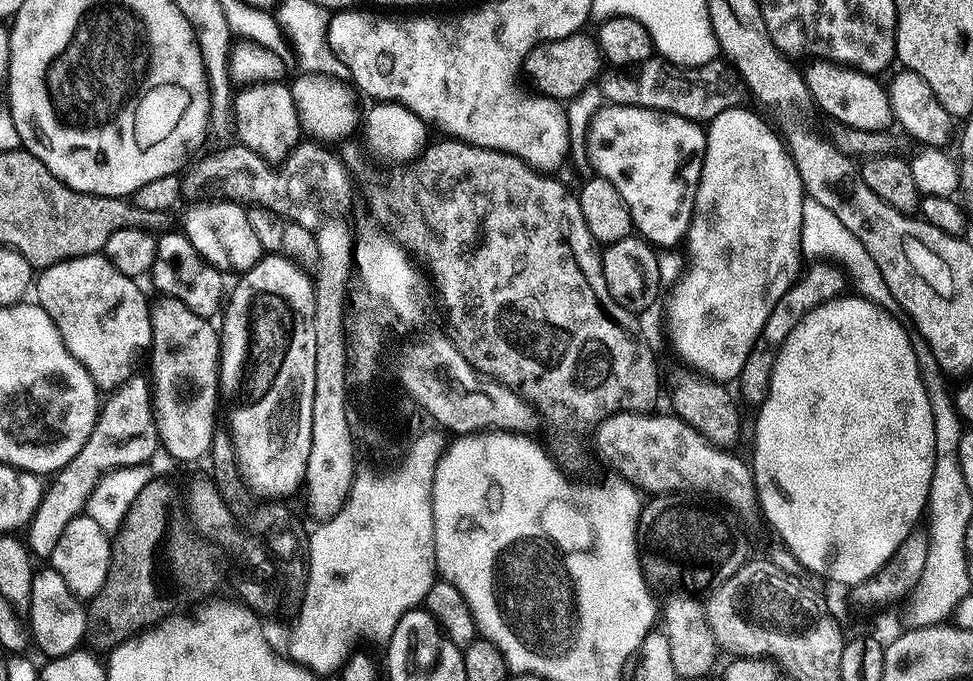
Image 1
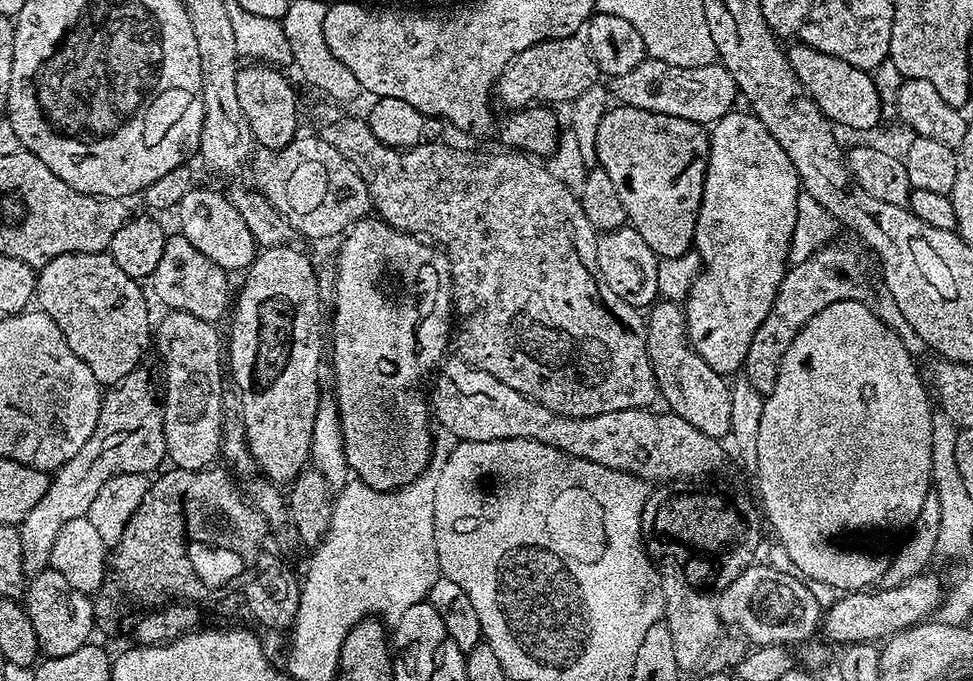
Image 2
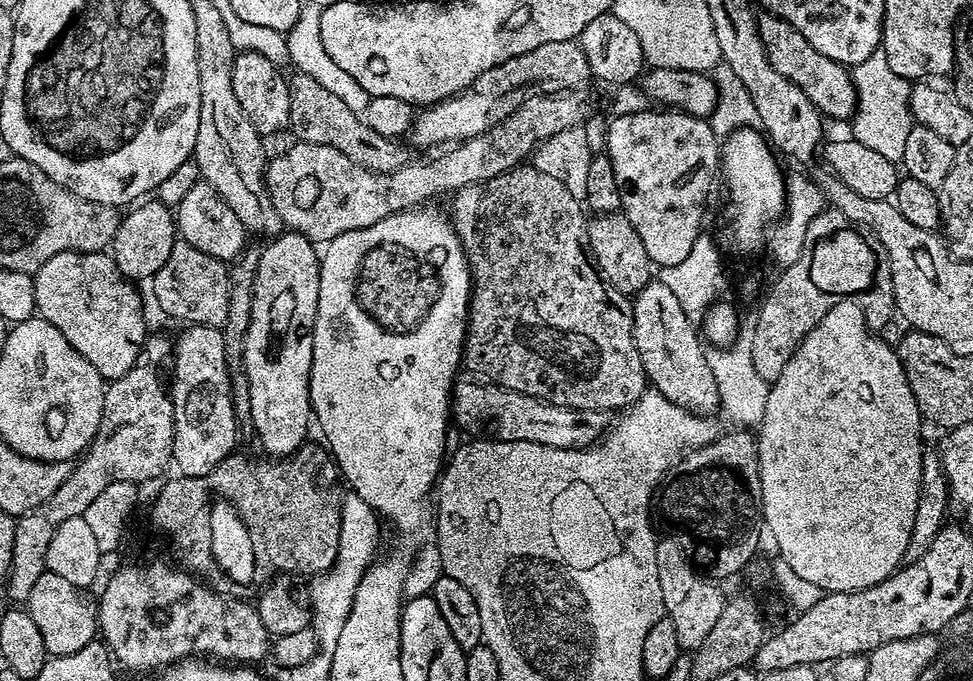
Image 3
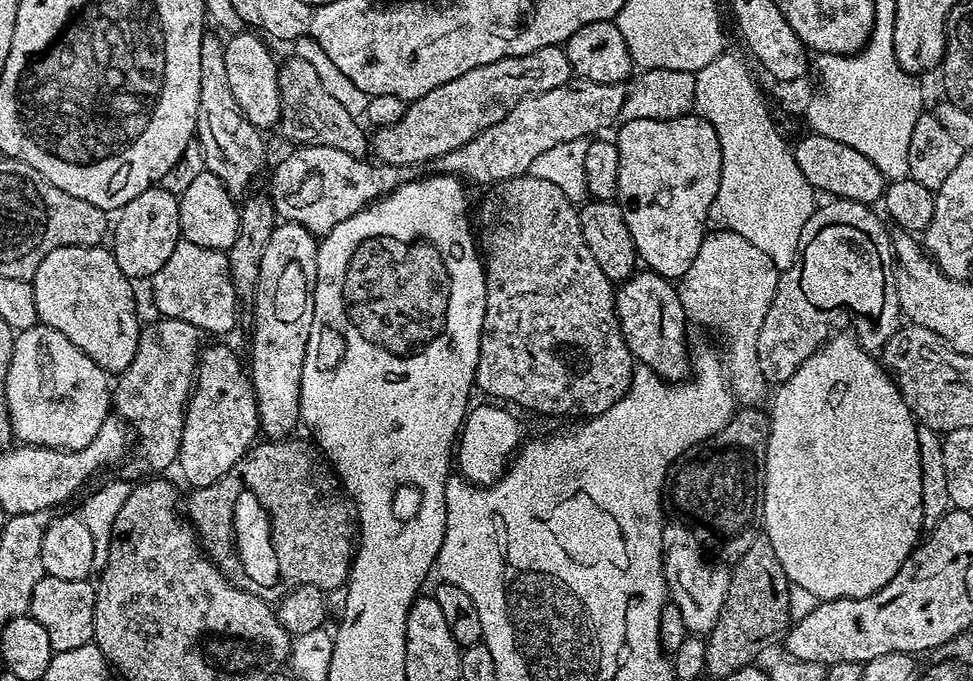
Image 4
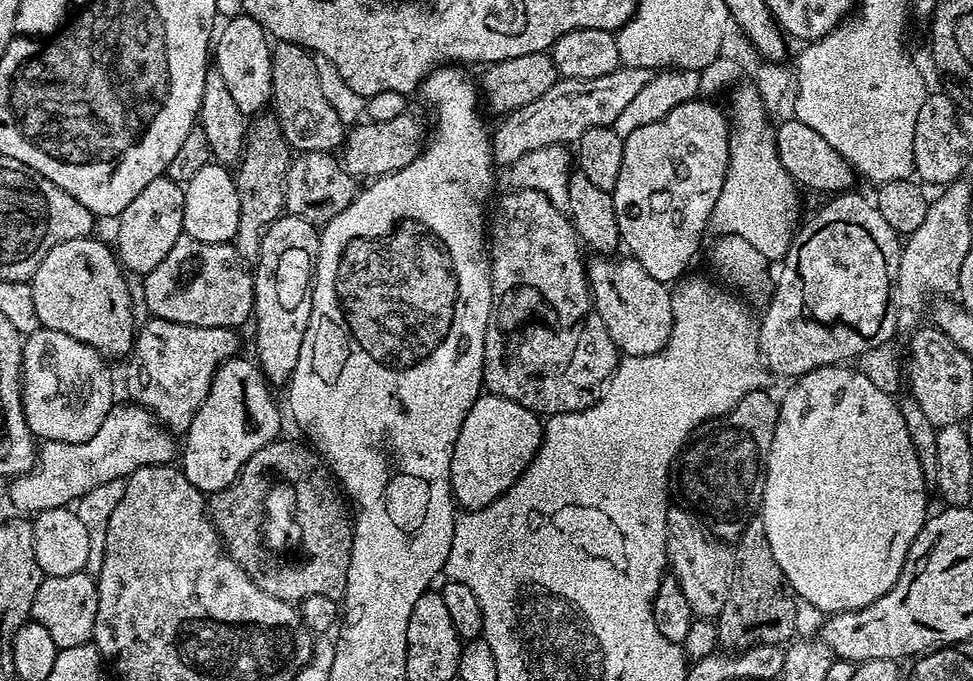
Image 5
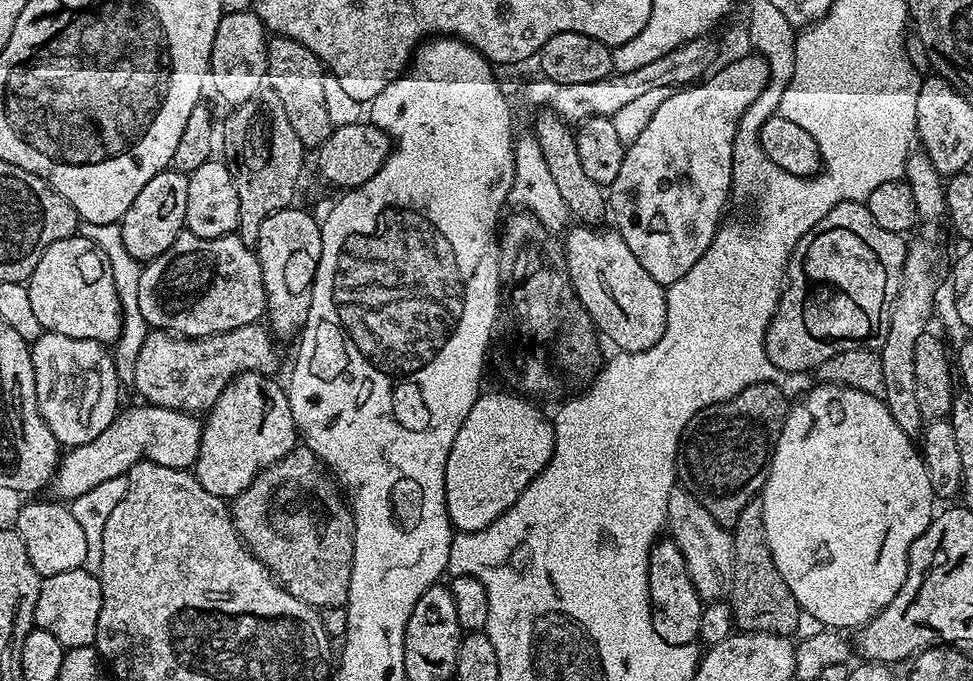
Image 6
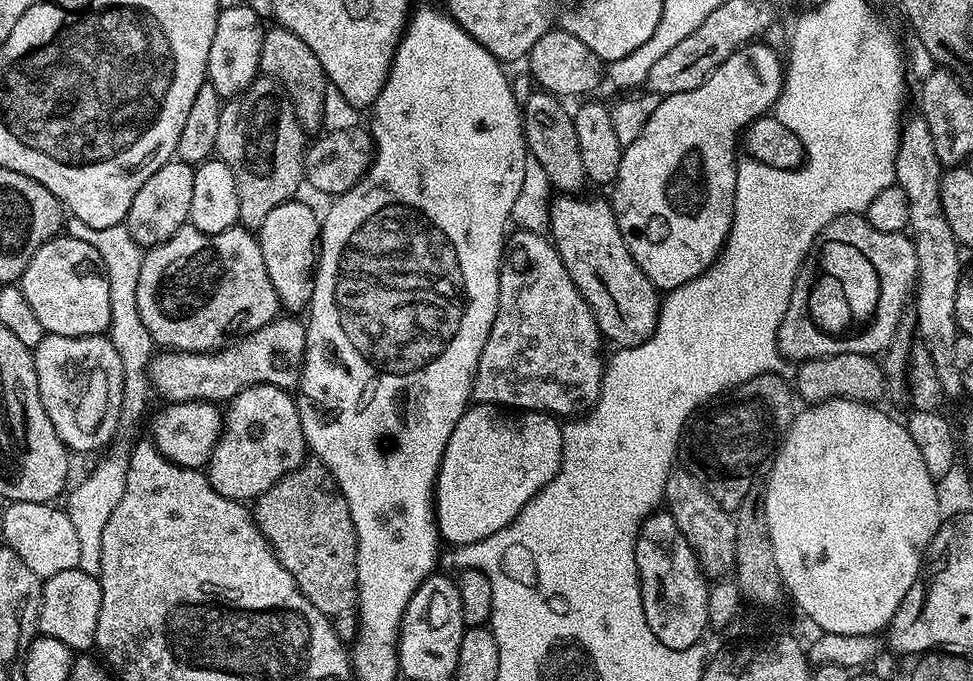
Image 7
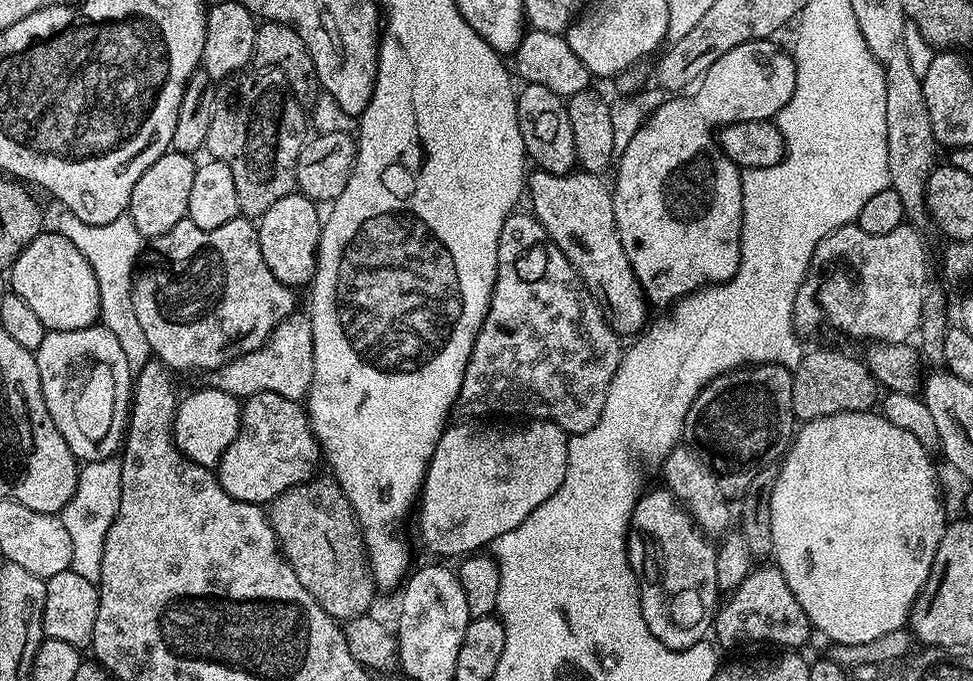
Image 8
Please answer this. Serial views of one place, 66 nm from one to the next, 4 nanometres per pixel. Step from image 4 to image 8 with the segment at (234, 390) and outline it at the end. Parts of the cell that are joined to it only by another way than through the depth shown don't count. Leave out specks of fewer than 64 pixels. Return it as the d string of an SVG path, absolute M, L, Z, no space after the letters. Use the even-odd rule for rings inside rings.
M254 394L243 401L240 429L222 454L218 475L222 490L230 498L261 506L271 505L286 490L304 484L317 475L322 453L308 421L307 411L282 394Z

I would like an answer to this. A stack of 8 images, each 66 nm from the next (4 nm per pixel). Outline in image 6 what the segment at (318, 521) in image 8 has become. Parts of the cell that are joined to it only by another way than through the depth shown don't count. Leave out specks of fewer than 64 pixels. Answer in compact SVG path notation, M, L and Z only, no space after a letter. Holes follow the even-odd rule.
M306 451L296 456L284 456L277 464L263 468L254 482L250 482L250 486L246 486L246 490L242 490L242 494L231 501L230 515L245 546L271 570L286 591L294 594L294 598L317 610L343 608L347 605L350 570L354 562L354 517L351 511L341 509L334 495L327 491L316 459ZM317 487L325 492L319 501L315 496L318 493Z

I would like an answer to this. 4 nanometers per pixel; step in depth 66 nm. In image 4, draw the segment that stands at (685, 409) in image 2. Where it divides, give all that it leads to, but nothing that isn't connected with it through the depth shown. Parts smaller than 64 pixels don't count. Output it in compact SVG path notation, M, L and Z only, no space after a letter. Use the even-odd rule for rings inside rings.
M640 270L623 281L615 289L615 293L616 316L620 320L620 329L624 335L626 346L632 351L633 361L654 370L669 382L676 382L687 377L690 372L690 352L688 356L687 344L689 325L686 323L682 302L679 301L677 285L673 281L665 280L657 272Z

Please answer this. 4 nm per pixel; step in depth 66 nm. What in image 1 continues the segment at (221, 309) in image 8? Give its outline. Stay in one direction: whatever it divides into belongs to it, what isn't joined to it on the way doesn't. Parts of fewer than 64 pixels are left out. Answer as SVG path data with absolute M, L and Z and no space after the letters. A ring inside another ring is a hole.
M168 230L156 236L156 257L152 263L151 280L159 293L178 298L199 316L215 317L226 300L225 273L206 262L206 258L194 250L190 238L180 230Z

